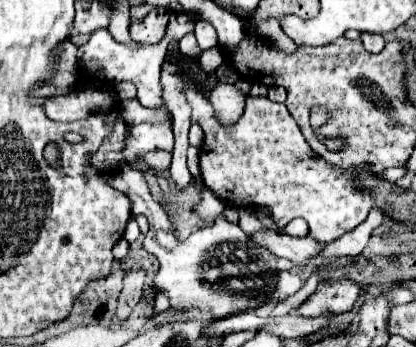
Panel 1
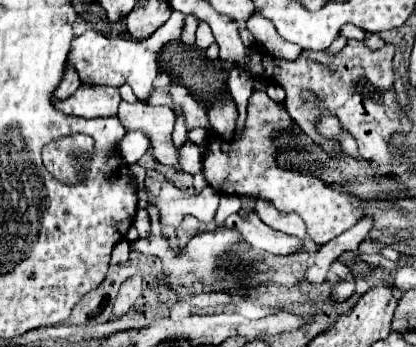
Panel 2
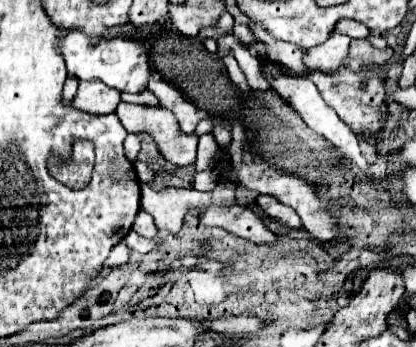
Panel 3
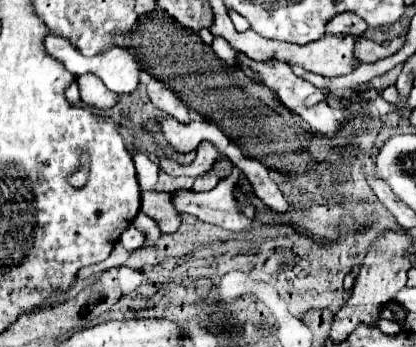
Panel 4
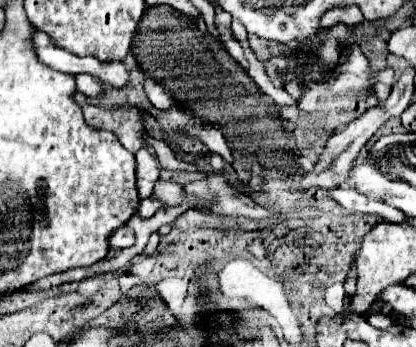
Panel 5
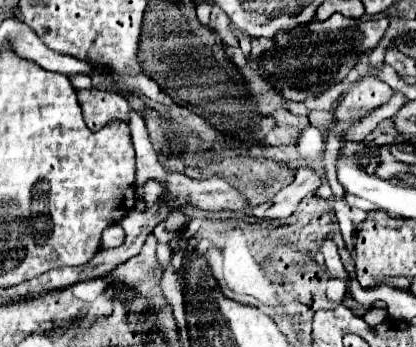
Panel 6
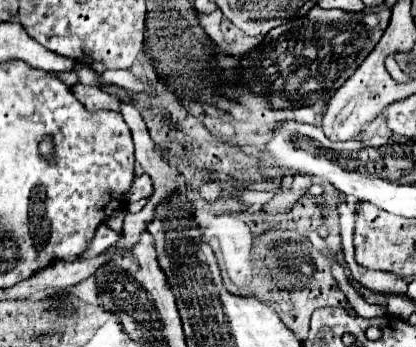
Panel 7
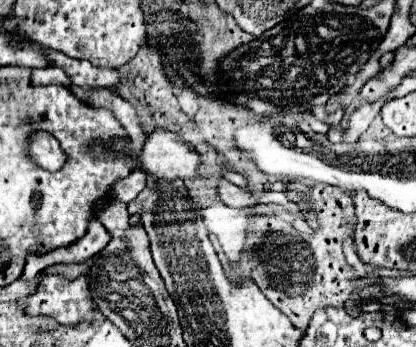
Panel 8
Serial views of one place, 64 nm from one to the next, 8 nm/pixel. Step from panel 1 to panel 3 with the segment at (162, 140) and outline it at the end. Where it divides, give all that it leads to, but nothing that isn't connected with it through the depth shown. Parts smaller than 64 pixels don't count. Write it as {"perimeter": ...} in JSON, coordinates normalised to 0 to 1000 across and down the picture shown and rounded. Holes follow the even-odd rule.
{"perimeter":[[[303,398],[298,403],[298,444],[313,467],[327,467],[337,432],[341,432],[341,403],[337,398]]]}

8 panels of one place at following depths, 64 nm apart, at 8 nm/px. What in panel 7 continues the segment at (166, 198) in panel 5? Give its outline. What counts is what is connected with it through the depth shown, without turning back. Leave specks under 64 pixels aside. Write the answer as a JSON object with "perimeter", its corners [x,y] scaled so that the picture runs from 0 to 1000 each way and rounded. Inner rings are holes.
{"perimeter":[[[327,507],[322,524],[317,524],[317,542],[313,542],[313,559],[308,559],[308,576],[322,582],[322,576],[341,576],[341,571],[361,571],[370,553],[370,536],[365,536],[365,519],[356,507]]]}

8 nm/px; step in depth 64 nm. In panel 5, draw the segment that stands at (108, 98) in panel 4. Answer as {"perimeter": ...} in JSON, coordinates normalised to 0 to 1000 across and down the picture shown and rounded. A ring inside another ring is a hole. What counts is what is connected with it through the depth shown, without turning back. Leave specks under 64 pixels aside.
{"perimeter":[[[192,213],[188,219],[188,259],[202,271],[202,265],[250,265],[250,242],[240,242],[226,219],[216,213]]]}

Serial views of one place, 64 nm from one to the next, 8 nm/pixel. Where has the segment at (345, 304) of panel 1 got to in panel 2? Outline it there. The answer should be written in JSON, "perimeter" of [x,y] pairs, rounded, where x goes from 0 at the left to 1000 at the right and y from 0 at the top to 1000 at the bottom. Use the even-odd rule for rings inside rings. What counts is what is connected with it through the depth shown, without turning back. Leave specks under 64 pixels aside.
{"perimeter":[[[827,807],[827,813],[813,813],[813,818],[793,836],[793,859],[798,859],[803,870],[827,870],[827,865],[837,865],[841,853],[851,853],[851,841],[856,841],[856,818],[851,818],[846,807]]]}

